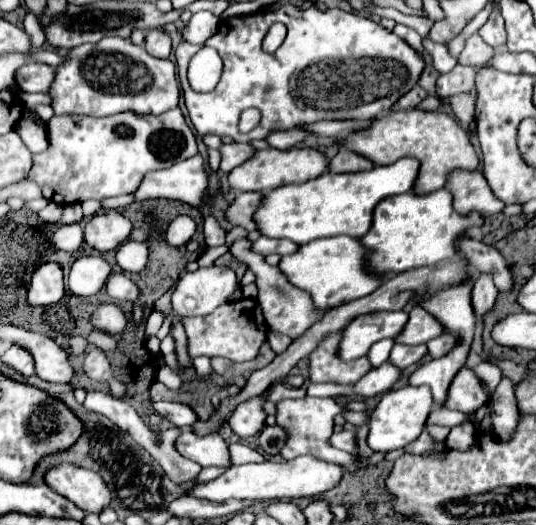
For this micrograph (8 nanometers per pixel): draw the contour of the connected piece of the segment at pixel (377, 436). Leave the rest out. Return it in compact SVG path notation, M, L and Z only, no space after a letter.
M403 386L403 388L393 388L393 390L385 392L381 402L371 412L367 444L375 452L379 452L379 450L391 452L391 450L411 444L423 432L431 408L433 408L433 398L431 398L431 390L427 386Z

